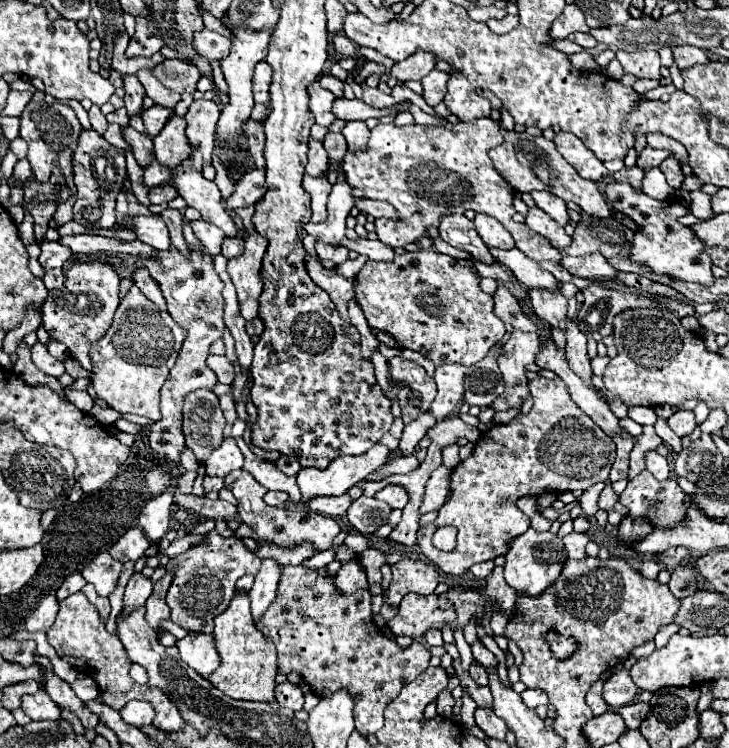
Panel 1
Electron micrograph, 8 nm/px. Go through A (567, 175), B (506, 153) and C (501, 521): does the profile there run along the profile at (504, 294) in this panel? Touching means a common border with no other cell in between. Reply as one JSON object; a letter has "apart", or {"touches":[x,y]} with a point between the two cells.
{"A":"apart","B":"apart","C":"apart"}

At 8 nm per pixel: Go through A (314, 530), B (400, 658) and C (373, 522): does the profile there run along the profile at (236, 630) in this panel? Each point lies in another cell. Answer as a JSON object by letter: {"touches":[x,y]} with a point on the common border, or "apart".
{"A":"apart","B":{"touches":[272,643]},"C":"apart"}

